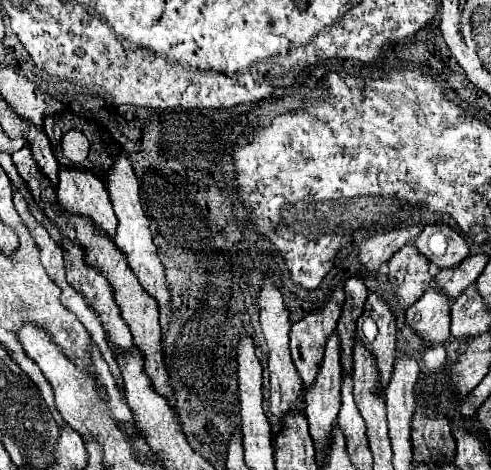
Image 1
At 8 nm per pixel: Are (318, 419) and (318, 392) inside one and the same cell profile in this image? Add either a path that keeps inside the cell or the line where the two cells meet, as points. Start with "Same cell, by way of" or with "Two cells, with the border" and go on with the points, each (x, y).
Same cell, by way of (317, 406)

